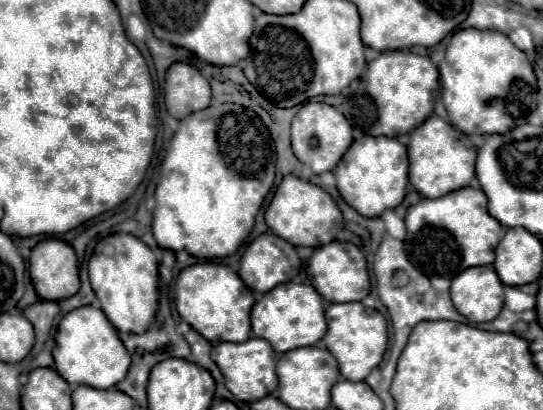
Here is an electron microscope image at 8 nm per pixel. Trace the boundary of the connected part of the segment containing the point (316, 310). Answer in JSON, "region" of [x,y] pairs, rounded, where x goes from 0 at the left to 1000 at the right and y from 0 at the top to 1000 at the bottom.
{"region":[[[517,690],[495,715],[484,715],[481,729],[470,739],[462,759],[462,802],[470,822],[495,832],[503,851],[514,861],[525,861],[547,846],[580,841],[587,827],[595,827],[602,807],[595,729],[573,695]]]}

